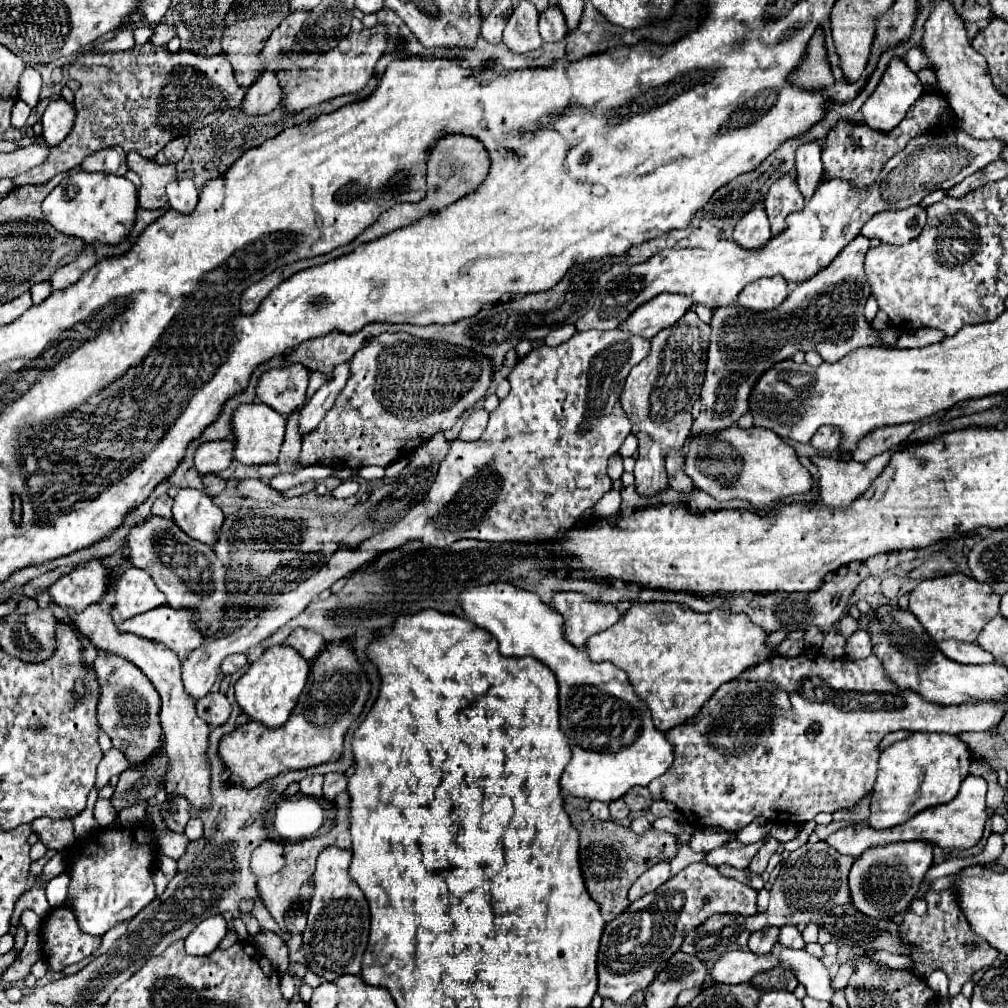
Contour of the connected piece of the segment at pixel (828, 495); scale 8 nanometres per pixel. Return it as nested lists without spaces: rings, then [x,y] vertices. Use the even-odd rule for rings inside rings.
[[[895,450],[873,456],[869,462],[855,460],[835,460],[825,456],[811,456],[809,460],[817,466],[819,478],[819,496],[825,506],[847,508],[861,492],[865,492],[877,474],[885,468]]]

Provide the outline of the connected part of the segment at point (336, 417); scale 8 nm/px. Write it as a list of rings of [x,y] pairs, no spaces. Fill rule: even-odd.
[[[407,332],[375,336],[367,346],[363,346],[363,350],[355,352],[349,366],[351,376],[339,392],[335,406],[311,434],[303,436],[301,466],[325,464],[331,468],[359,470],[363,466],[385,468],[401,458],[407,458],[439,430],[449,430],[465,410],[487,394],[493,378],[491,358],[463,346],[421,340]]]

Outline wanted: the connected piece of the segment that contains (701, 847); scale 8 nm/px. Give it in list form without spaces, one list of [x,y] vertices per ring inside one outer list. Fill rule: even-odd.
[[[701,828],[693,834],[693,840],[689,842],[689,846],[695,850],[695,852],[707,852],[707,850],[713,850],[717,846],[723,846],[723,842],[727,842],[729,836],[735,836],[737,832],[723,832],[719,828]]]

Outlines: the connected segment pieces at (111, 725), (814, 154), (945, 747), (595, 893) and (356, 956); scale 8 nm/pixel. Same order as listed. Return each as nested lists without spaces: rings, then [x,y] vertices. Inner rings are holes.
[[[99,652],[95,660],[95,674],[101,690],[97,706],[99,726],[109,734],[113,746],[125,754],[131,766],[149,762],[151,756],[163,746],[159,694],[155,694],[155,686],[147,682],[147,676],[137,666],[131,666],[131,662],[127,662],[125,658],[107,652]]]
[[[807,142],[797,148],[797,186],[805,200],[817,190],[823,178],[823,162],[821,148],[817,142]]]
[[[915,732],[909,738],[891,744],[879,756],[869,826],[875,830],[887,830],[911,820],[927,808],[951,802],[959,794],[963,778],[969,774],[969,764],[971,752],[967,744],[953,734]]]
[[[575,810],[573,824],[581,834],[581,868],[585,884],[593,900],[601,904],[601,914],[605,922],[615,920],[623,910],[627,910],[629,900],[627,892],[631,884],[653,864],[663,860],[673,860],[679,850],[679,842],[669,832],[659,832],[655,828],[645,834],[635,834],[625,826],[619,826],[611,820],[597,820],[587,814],[587,810]]]
[[[331,846],[319,854],[317,868],[313,872],[313,896],[309,904],[307,928],[303,932],[303,950],[309,970],[327,982],[335,982],[343,974],[359,974],[367,948],[369,904],[361,888],[347,874],[349,862],[351,850]]]

